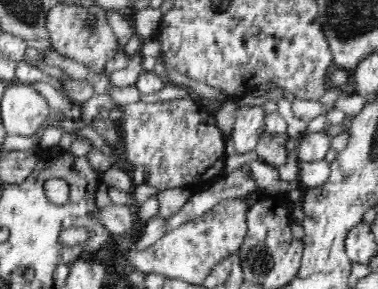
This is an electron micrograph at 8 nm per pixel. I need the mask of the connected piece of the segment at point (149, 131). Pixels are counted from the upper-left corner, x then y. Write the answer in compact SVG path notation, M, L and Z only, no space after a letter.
M191 98L174 99L146 103L139 100L122 107L124 111L123 129L125 130L125 157L132 164L142 164L145 171L145 182L158 190L175 187L207 186L224 165L225 135L214 123L214 113L208 106L203 106Z

